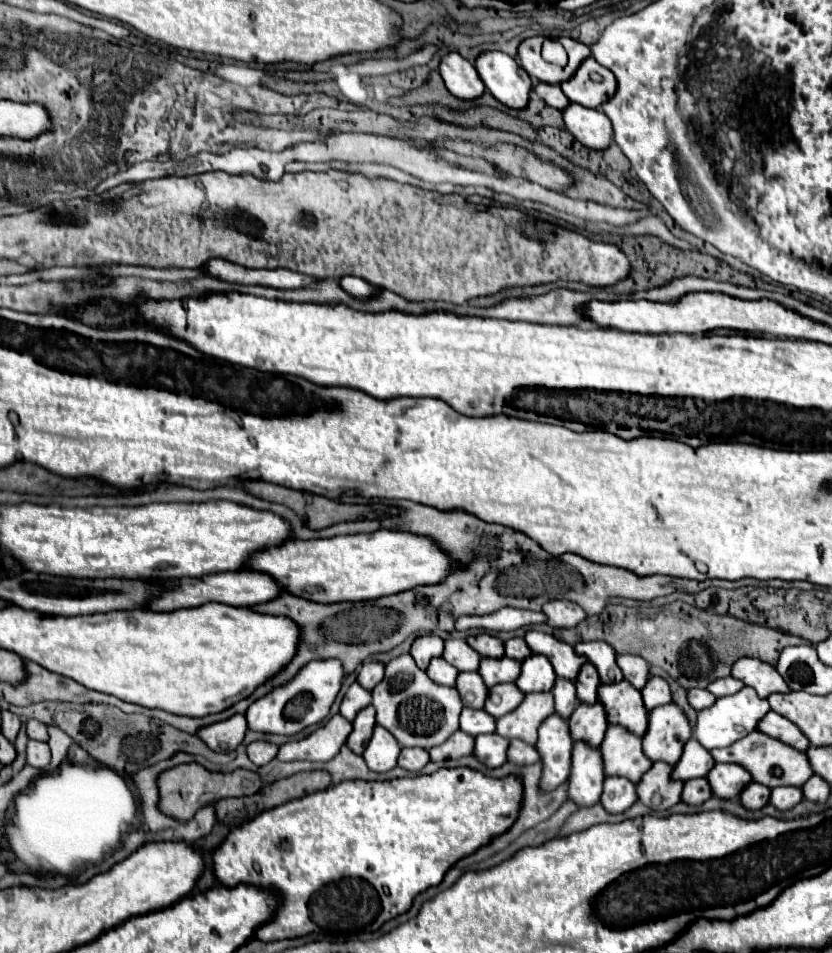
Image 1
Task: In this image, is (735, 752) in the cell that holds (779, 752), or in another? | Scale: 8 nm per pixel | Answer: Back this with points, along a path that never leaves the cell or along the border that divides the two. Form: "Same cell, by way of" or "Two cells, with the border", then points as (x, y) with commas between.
Same cell, by way of (766, 761)

